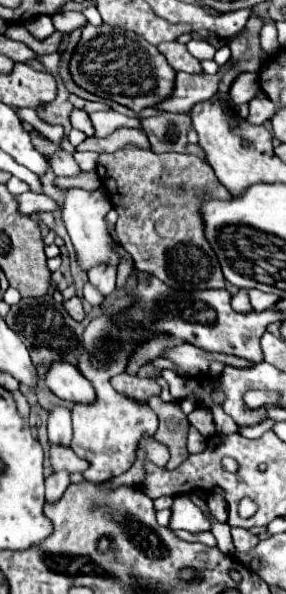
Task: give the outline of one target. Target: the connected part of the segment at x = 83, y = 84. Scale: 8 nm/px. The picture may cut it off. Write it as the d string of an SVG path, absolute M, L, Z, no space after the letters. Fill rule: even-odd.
M86 22L82 26L80 42L70 58L70 74L80 88L104 100L128 106L134 112L142 112L172 92L176 72L170 68L156 46L148 44L142 36L130 34L136 32L128 32L120 26L110 26L104 22L100 26Z

